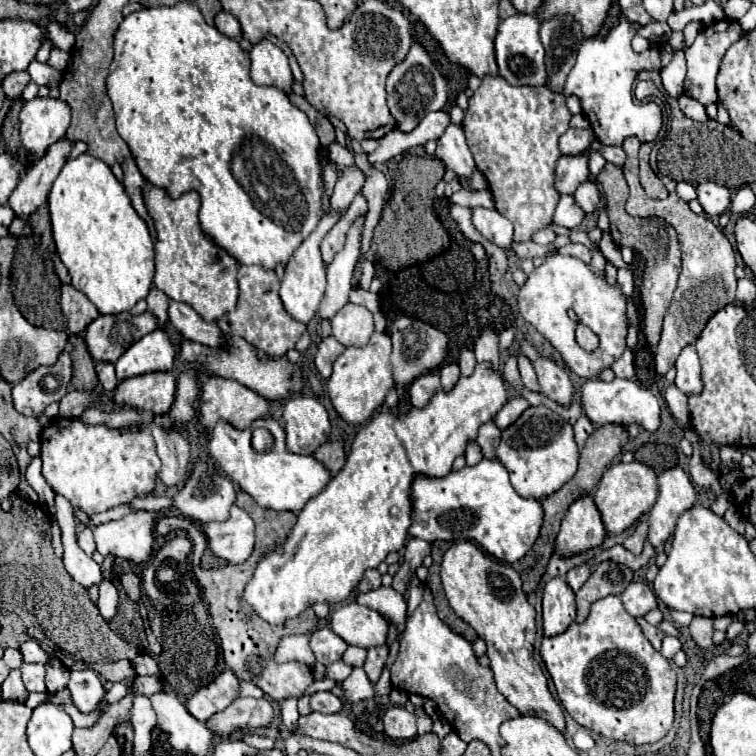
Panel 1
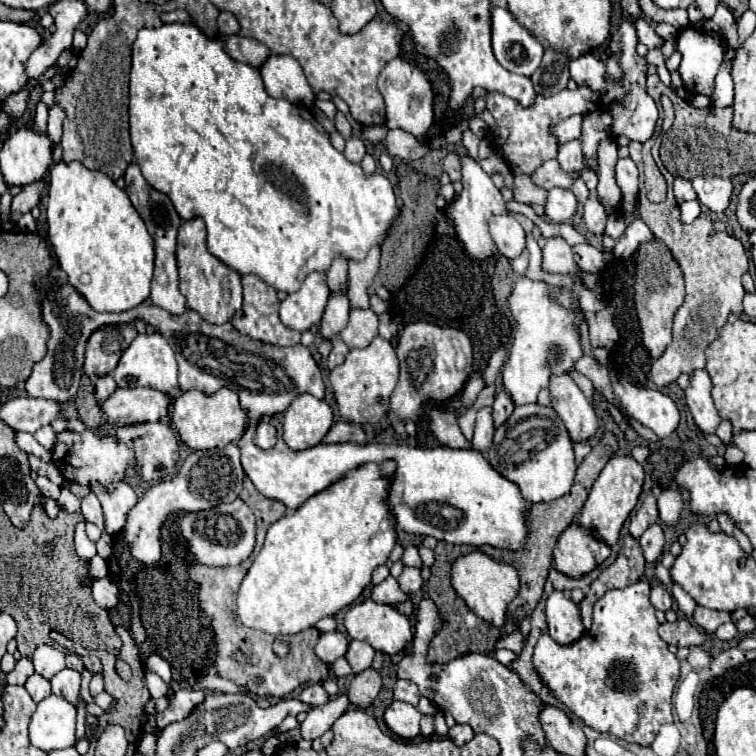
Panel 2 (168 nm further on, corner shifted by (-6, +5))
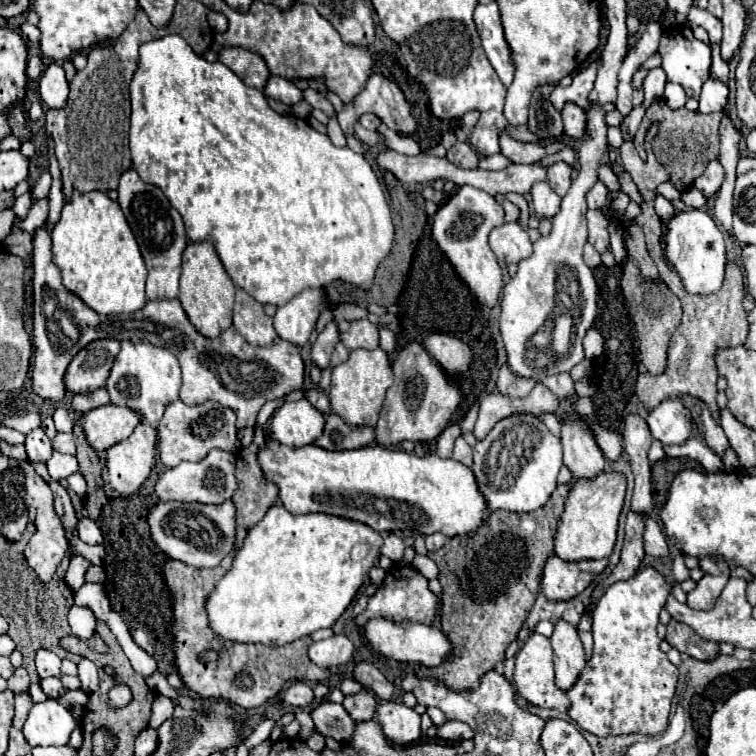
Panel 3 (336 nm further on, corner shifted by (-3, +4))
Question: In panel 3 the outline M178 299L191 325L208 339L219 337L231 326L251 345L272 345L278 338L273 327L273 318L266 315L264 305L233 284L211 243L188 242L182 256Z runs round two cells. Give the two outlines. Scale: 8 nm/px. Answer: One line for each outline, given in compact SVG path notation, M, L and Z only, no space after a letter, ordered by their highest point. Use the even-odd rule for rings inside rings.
M188 242L182 256L182 273L178 299L194 329L203 337L214 339L233 326L232 317L238 287L225 271L225 266L211 243Z
M243 289L236 291L233 326L251 345L272 345L278 338L273 327L273 318L266 315L263 307Z

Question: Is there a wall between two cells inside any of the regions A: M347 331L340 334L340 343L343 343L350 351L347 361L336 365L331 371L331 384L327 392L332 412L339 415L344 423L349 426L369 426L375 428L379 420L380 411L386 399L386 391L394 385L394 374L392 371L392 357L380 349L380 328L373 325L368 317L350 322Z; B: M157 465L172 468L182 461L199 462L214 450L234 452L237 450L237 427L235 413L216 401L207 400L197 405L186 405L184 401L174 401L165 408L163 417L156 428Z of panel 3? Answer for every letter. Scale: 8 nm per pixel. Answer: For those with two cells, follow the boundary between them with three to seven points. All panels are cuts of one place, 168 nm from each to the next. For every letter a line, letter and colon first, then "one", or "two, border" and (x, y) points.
A: two, border (379, 348), (354, 348), (350, 352)
B: one

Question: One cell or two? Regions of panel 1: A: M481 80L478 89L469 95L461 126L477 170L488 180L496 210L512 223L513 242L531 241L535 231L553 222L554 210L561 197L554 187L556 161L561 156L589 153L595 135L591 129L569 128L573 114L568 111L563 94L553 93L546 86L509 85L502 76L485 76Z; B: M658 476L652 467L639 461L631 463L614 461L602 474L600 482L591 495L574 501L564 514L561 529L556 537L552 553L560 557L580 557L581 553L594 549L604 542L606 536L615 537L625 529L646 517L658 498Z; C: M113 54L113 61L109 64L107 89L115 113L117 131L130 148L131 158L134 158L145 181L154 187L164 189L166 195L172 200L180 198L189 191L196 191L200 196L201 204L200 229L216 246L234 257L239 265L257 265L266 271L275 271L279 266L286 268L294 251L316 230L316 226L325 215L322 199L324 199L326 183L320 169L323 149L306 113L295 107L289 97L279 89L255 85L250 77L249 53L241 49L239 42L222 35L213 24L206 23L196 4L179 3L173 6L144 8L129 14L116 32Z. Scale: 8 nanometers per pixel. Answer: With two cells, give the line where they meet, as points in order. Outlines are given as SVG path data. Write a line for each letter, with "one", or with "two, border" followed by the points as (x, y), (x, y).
A: two, border (568, 127), (558, 139), (561, 155)
B: two, border (591, 495), (600, 515), (607, 535)
C: one

